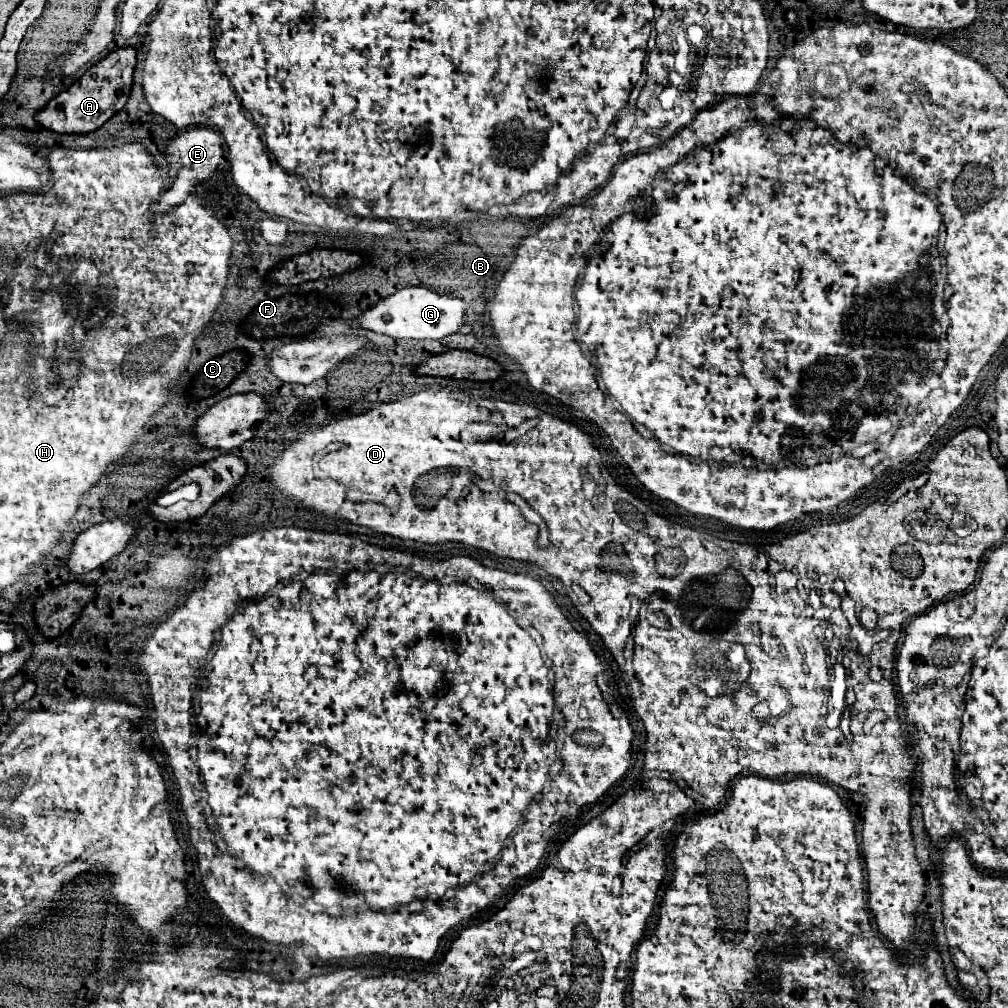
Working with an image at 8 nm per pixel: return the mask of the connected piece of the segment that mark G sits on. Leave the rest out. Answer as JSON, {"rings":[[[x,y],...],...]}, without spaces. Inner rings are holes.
{"rings":[[[412,286],[404,288],[378,304],[374,304],[370,310],[366,310],[360,316],[360,326],[374,330],[378,334],[388,334],[392,338],[446,338],[456,334],[464,326],[466,316],[466,302],[462,298],[454,298],[448,294],[438,294],[428,288]]]}

